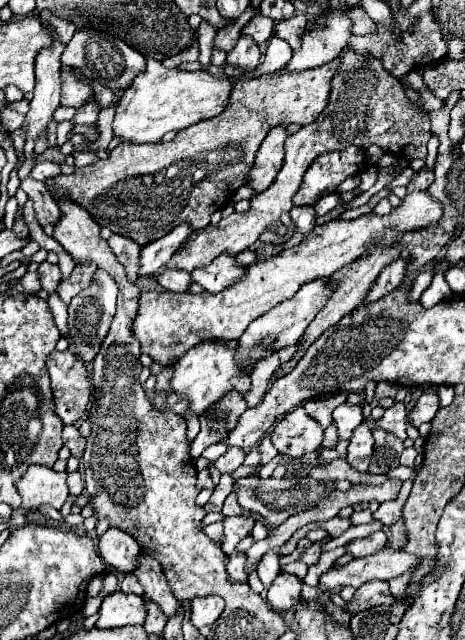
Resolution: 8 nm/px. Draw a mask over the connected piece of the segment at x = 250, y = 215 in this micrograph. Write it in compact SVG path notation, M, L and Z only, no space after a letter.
M343 48L339 56L339 68L337 74L331 80L331 96L323 110L323 114L307 124L301 126L299 132L287 136L285 140L285 160L283 168L277 174L275 182L261 194L253 198L253 204L249 212L223 218L217 226L207 226L203 230L191 232L185 246L181 246L171 260L167 262L167 268L181 268L185 272L191 272L199 266L209 264L213 258L217 258L223 252L239 254L247 250L257 238L271 228L279 228L281 220L279 216L283 212L289 212L293 208L291 198L301 186L303 174L309 168L309 164L325 152L341 150L345 146L363 146L369 148L371 144L381 146L385 152L395 154L399 160L413 160L413 158L425 158L427 156L427 142L431 138L431 122L429 116L423 112L417 112L409 98L403 92L403 86L397 78L393 78L383 66L379 58L373 58L373 54L357 54L355 50Z

